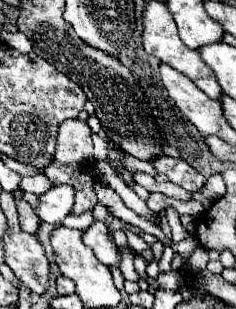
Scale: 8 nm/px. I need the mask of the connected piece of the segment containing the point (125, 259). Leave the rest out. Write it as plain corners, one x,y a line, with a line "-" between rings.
126,245
126,247
118,247
118,253
120,253
120,271
126,279
130,281
138,281
138,273
134,269
134,253
130,253
132,249

